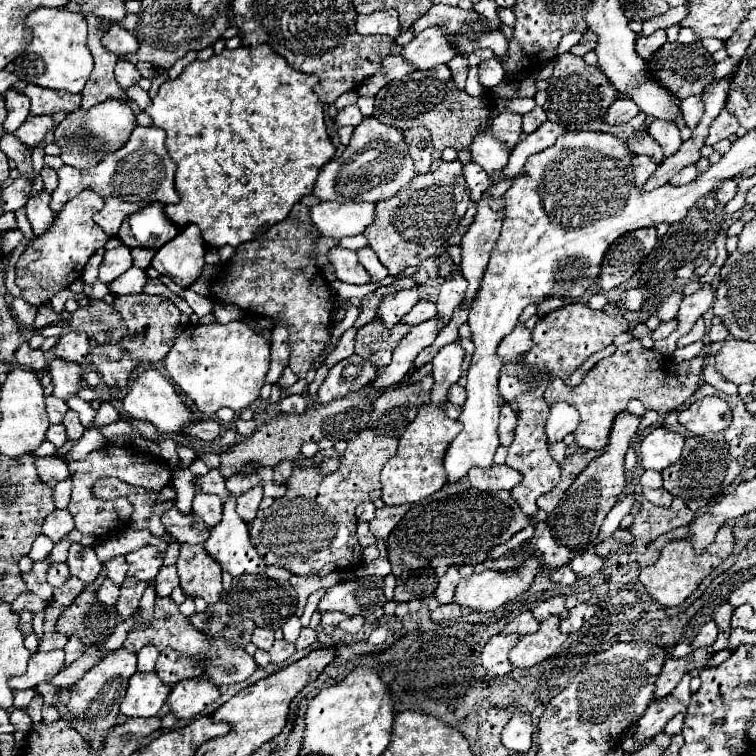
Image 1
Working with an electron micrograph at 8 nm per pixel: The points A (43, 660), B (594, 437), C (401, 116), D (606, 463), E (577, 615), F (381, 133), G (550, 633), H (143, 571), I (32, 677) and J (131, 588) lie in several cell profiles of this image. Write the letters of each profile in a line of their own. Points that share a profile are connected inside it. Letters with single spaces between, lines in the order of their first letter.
A I
B
C
D
E
F
G
H
J

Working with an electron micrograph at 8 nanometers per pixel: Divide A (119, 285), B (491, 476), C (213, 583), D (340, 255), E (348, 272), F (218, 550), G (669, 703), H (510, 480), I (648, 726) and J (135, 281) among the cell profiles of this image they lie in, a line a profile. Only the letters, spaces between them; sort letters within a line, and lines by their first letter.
A J
B H
C
D E
F
G I

